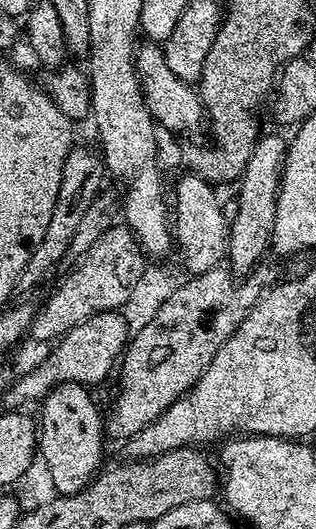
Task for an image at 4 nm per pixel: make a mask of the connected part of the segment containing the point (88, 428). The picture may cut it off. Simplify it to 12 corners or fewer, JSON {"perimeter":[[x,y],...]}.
{"perimeter":[[86,386],[39,405],[39,455],[63,497],[102,468],[107,425]]}

